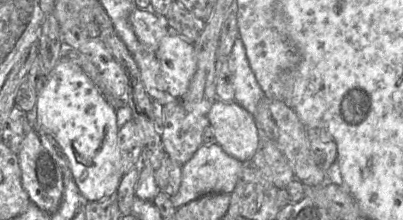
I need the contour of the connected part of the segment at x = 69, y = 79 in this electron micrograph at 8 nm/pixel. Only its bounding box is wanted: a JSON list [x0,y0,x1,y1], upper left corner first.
[35,55,124,201]

